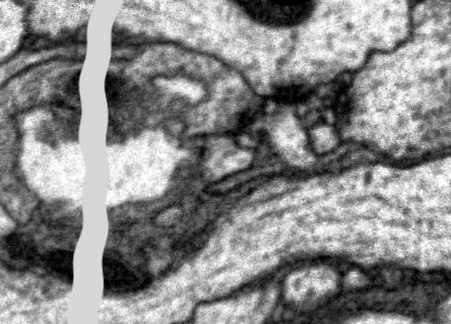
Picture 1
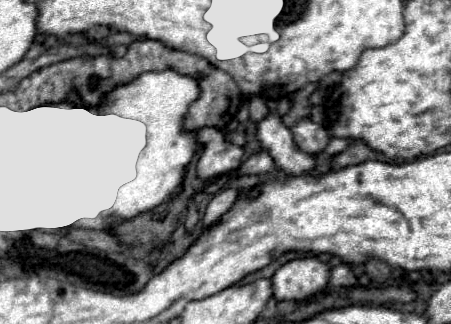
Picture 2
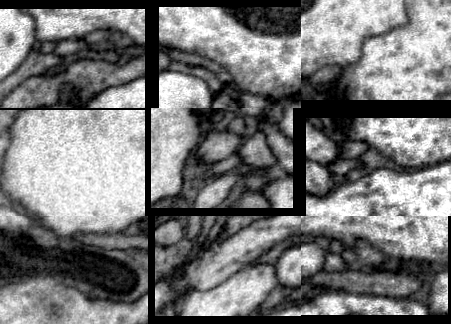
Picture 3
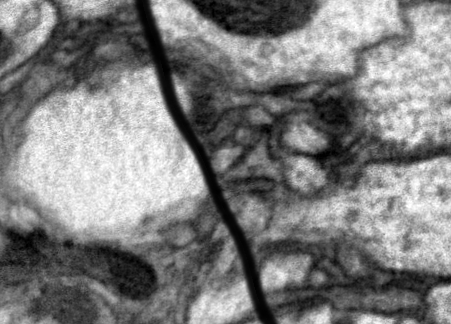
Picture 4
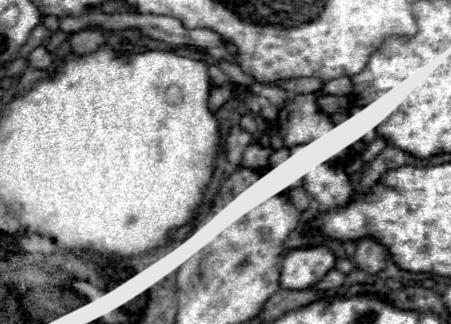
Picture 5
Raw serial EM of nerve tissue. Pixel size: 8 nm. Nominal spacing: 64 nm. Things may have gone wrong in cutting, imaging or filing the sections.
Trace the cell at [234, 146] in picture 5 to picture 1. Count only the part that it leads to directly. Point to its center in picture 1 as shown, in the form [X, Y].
[221, 158]

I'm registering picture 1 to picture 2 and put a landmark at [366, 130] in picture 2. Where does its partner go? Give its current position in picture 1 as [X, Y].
[376, 131]

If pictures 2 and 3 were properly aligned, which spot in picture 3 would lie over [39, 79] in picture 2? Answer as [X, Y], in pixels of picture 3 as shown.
[33, 88]

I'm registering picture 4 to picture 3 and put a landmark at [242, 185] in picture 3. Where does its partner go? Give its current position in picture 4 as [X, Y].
[238, 199]

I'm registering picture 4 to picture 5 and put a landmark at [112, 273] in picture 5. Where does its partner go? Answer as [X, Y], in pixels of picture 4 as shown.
[128, 274]

